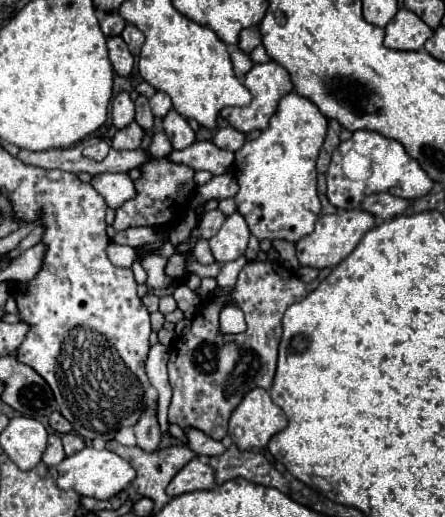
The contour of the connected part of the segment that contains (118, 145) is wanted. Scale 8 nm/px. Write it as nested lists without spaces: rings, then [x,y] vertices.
[[[133,121],[125,129],[117,129],[117,133],[115,133],[113,141],[111,141],[111,147],[113,149],[139,149],[143,133],[145,131]]]

